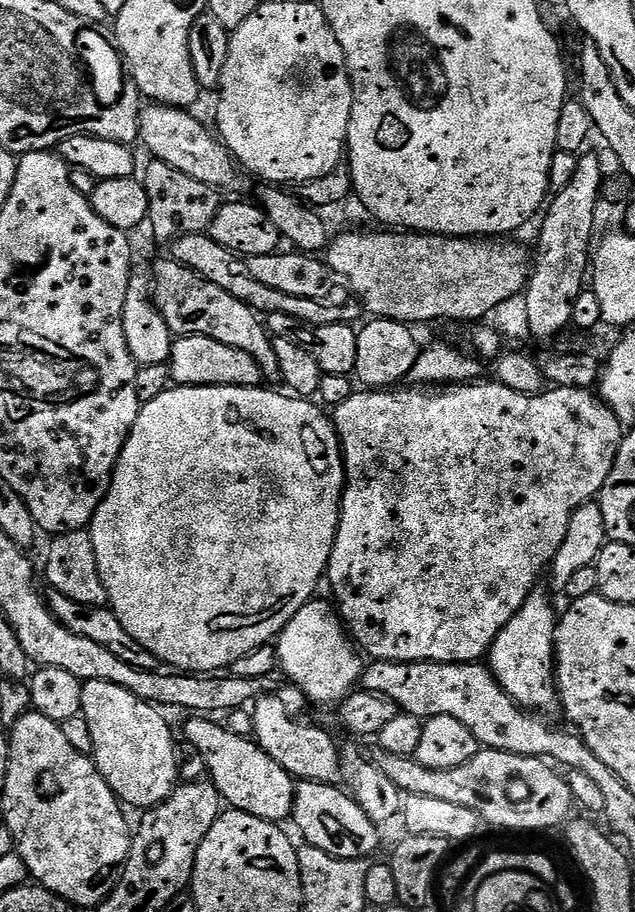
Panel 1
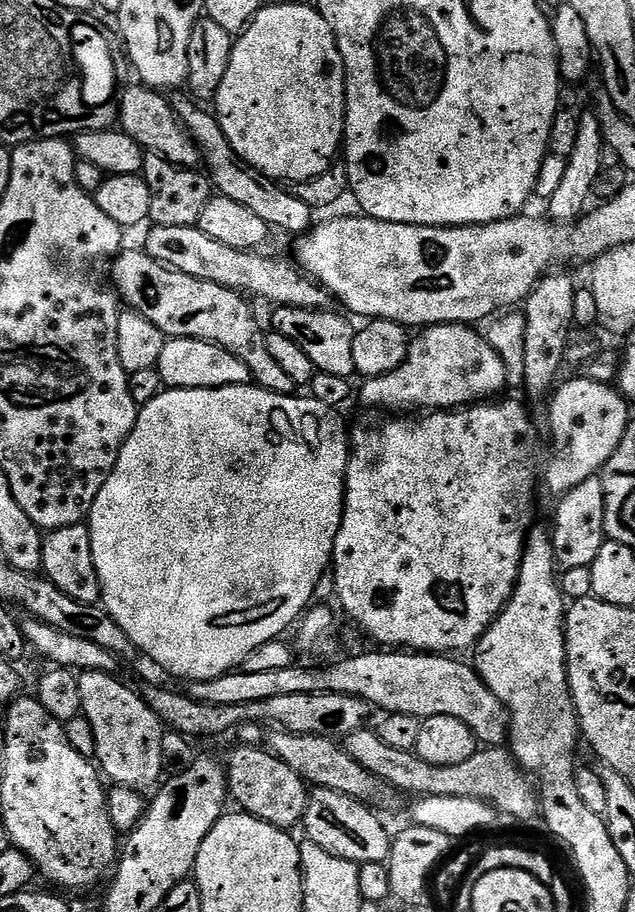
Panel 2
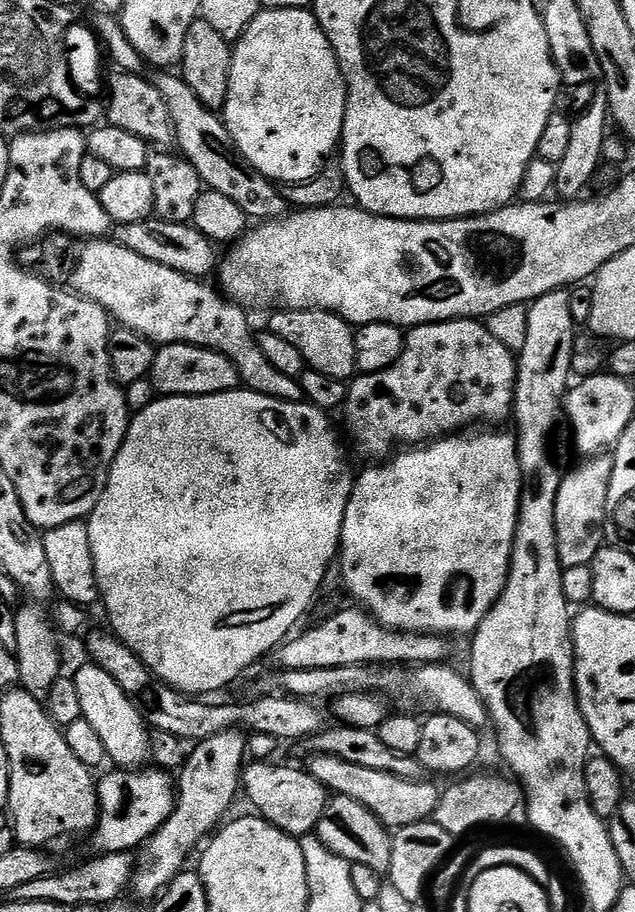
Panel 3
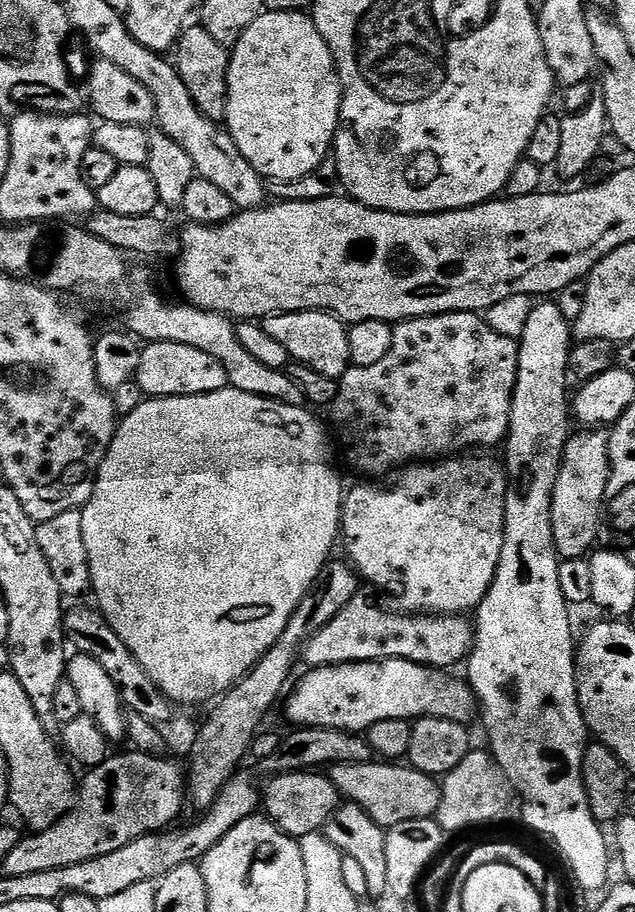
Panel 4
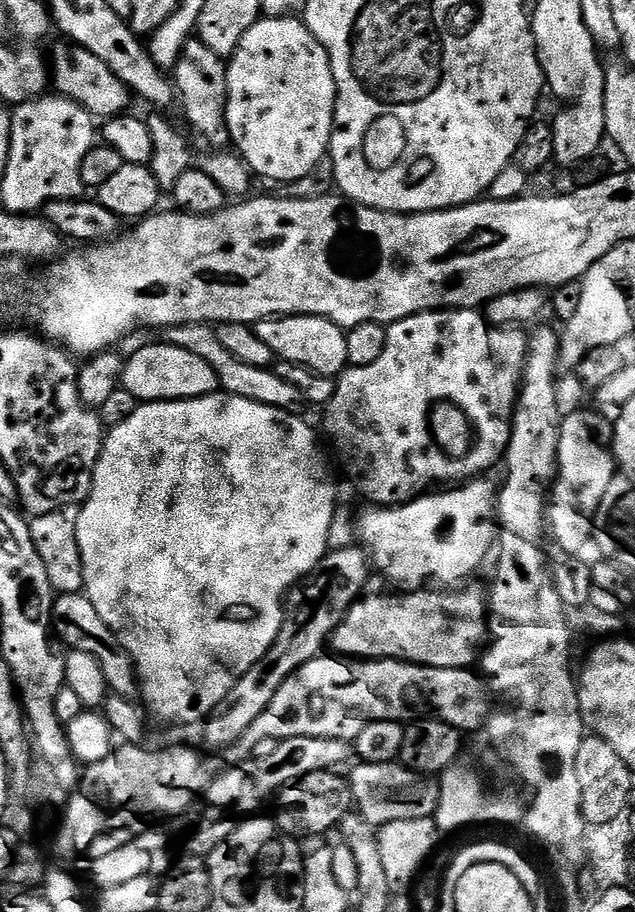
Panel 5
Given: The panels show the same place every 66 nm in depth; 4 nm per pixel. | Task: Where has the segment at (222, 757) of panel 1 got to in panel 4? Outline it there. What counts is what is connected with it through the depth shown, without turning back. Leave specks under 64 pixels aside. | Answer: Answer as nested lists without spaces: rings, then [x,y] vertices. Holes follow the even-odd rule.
[[[301,770],[276,774],[265,788],[262,788],[262,808],[267,819],[278,825],[286,835],[299,838],[323,829],[328,819],[336,813],[342,803],[340,791],[327,775],[316,770]]]

